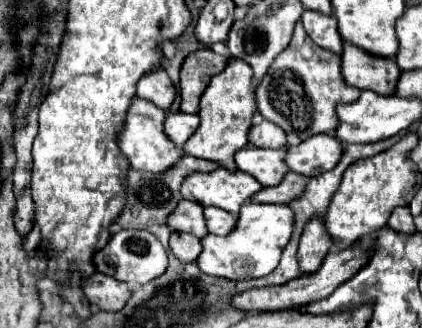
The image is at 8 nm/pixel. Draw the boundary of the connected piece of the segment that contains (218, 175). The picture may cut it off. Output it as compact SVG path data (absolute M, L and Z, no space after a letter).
M218 167L210 173L190 173L180 185L180 193L188 201L200 205L222 207L228 213L238 215L240 205L248 201L262 185L248 173L228 171Z

